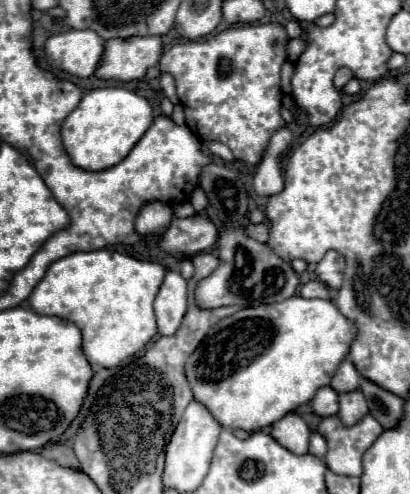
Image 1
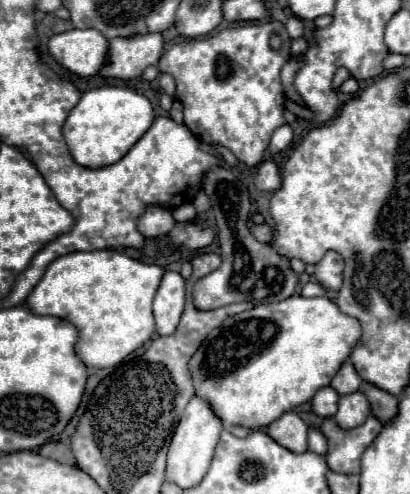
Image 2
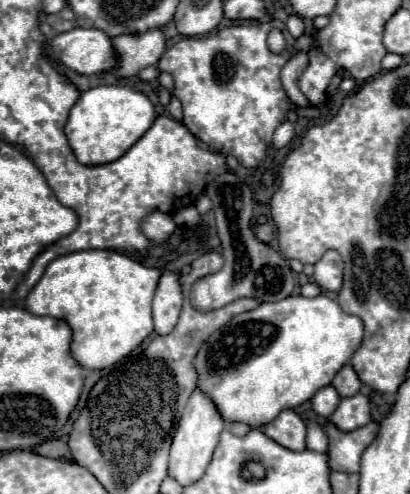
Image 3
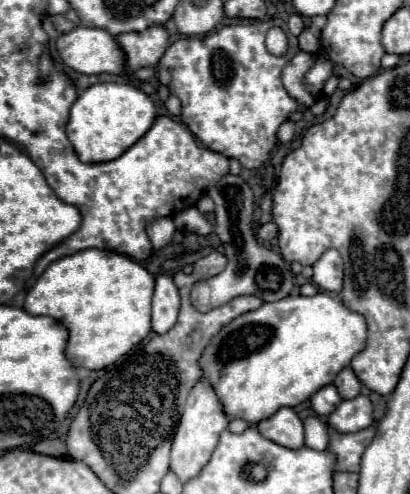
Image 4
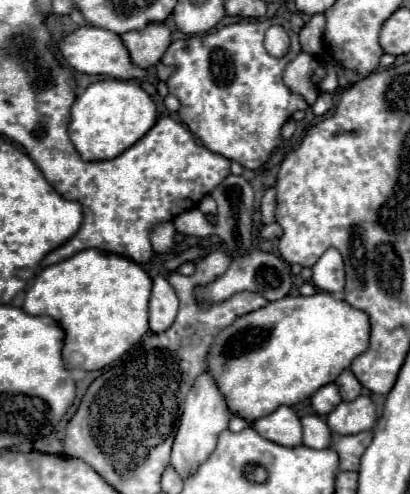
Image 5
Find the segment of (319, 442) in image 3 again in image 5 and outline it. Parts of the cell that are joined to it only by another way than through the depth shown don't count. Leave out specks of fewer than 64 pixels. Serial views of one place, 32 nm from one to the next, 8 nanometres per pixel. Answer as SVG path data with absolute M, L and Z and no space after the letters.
M304 416L302 428L304 428L304 446L316 448L316 450L330 446L330 428L322 418Z

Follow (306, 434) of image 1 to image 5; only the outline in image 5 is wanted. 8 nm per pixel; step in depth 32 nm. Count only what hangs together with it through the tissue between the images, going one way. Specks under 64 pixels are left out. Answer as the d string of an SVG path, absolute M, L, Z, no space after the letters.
M280 406L276 412L254 422L254 430L282 446L296 448L302 444L302 424L290 406Z

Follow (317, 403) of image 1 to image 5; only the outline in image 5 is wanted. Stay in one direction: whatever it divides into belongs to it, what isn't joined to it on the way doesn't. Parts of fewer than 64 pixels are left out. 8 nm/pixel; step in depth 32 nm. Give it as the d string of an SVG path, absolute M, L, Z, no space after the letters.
M326 384L312 396L312 408L320 416L328 416L342 402L336 384Z

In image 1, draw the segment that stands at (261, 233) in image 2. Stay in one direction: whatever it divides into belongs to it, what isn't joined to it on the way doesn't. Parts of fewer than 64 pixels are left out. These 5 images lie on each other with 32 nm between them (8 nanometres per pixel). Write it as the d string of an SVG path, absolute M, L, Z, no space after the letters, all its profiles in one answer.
M248 224L246 234L258 242L266 242L268 240L268 226L266 224Z

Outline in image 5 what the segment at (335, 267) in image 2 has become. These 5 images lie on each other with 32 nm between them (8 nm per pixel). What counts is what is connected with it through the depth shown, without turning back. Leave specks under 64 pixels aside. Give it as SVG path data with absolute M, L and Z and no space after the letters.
M328 248L320 260L312 266L312 282L324 292L344 290L344 262L336 248Z

